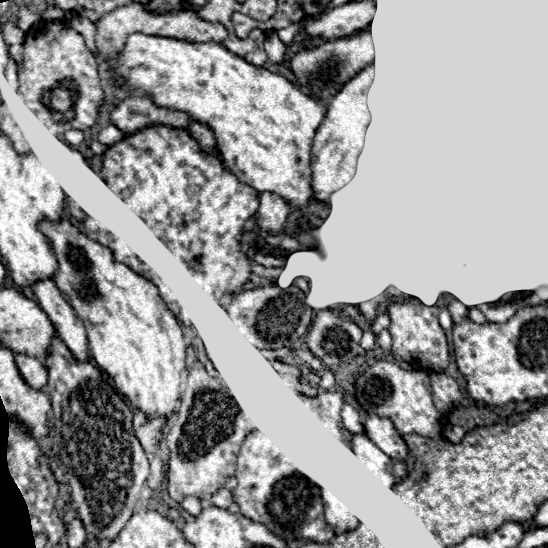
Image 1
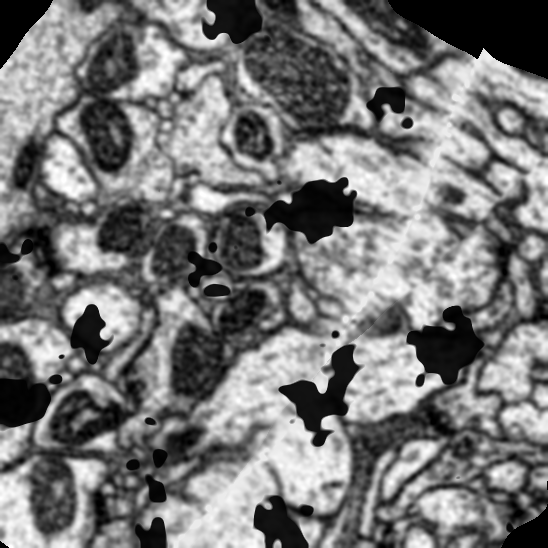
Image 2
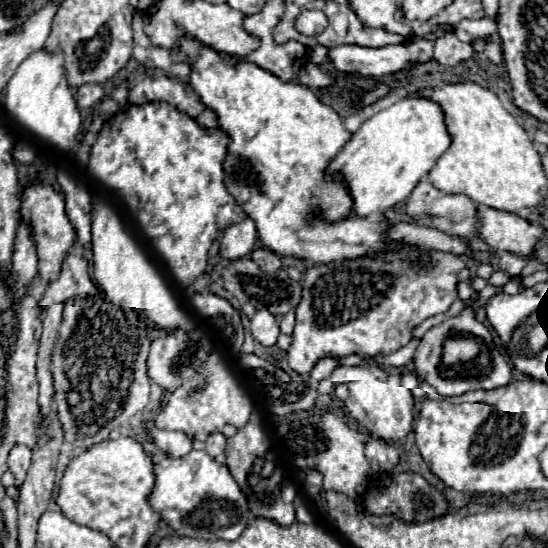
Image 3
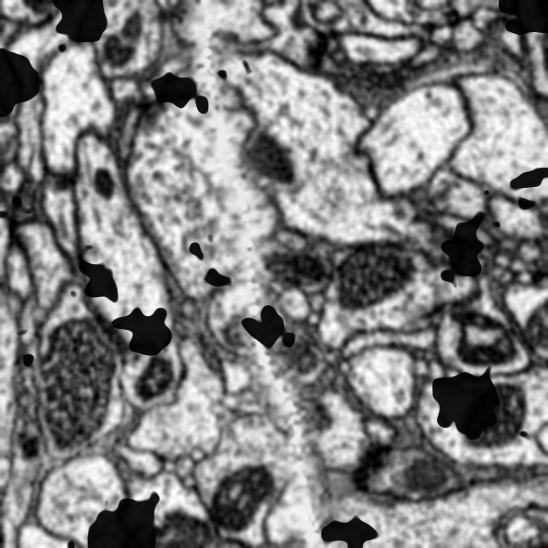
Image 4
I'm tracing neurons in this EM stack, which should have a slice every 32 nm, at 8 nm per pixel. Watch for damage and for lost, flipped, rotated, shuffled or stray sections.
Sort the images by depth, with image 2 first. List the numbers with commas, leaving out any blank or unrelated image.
2, 4, 3, 1

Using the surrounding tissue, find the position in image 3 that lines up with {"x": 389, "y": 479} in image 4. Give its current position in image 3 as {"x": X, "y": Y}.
{"x": 386, "y": 503}

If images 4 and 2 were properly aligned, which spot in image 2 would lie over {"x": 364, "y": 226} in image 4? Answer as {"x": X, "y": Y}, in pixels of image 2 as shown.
{"x": 240, "y": 388}

